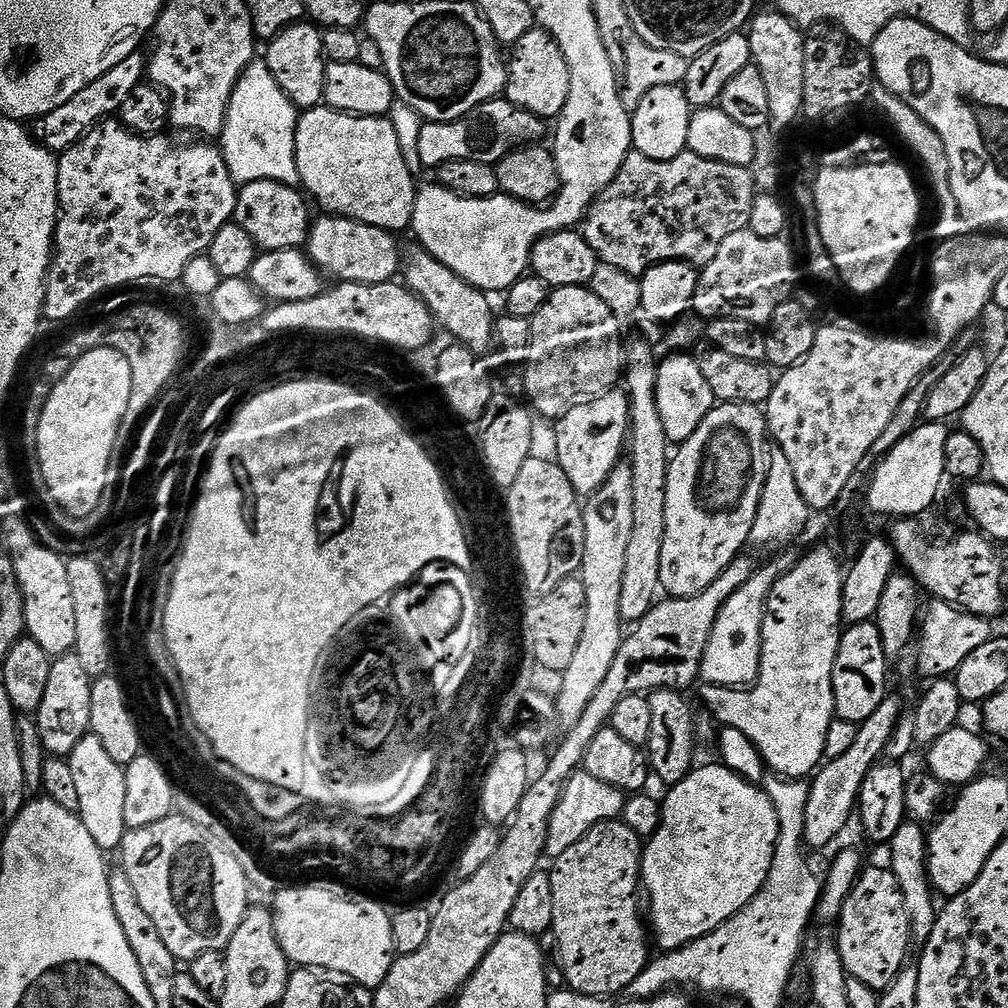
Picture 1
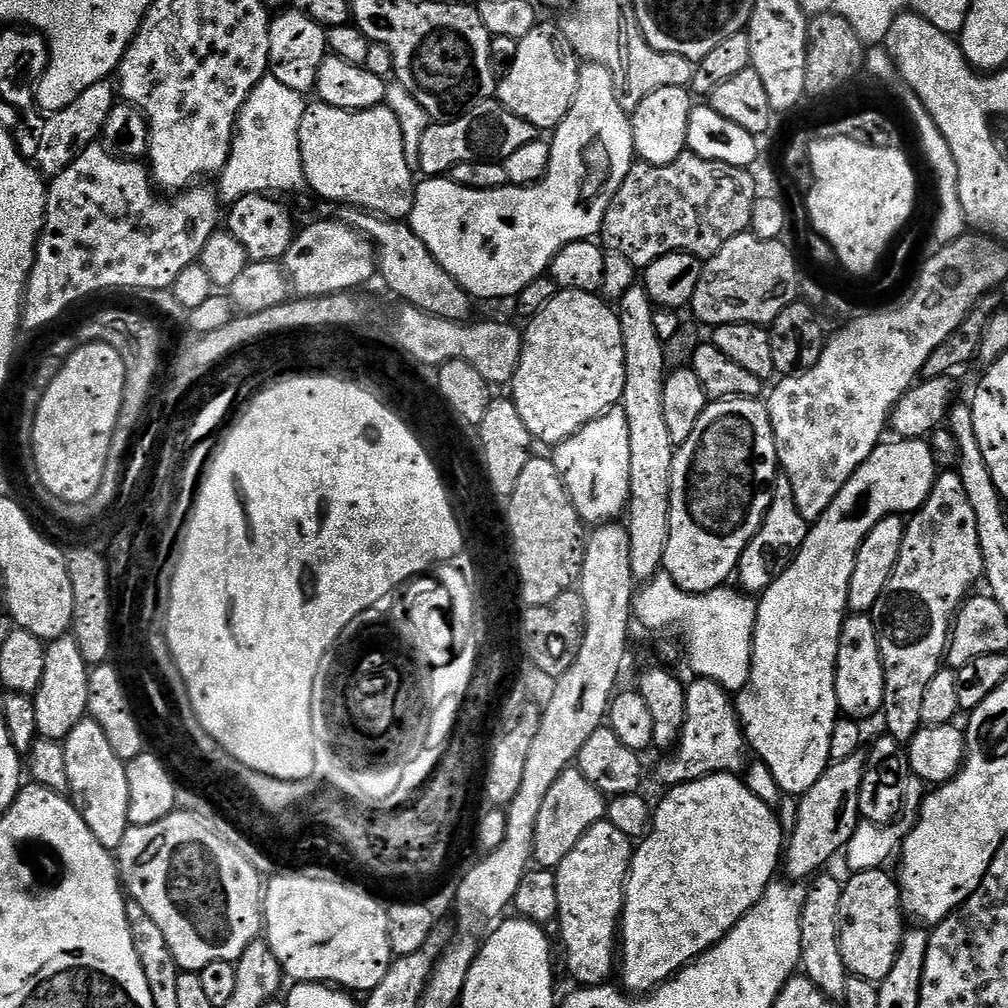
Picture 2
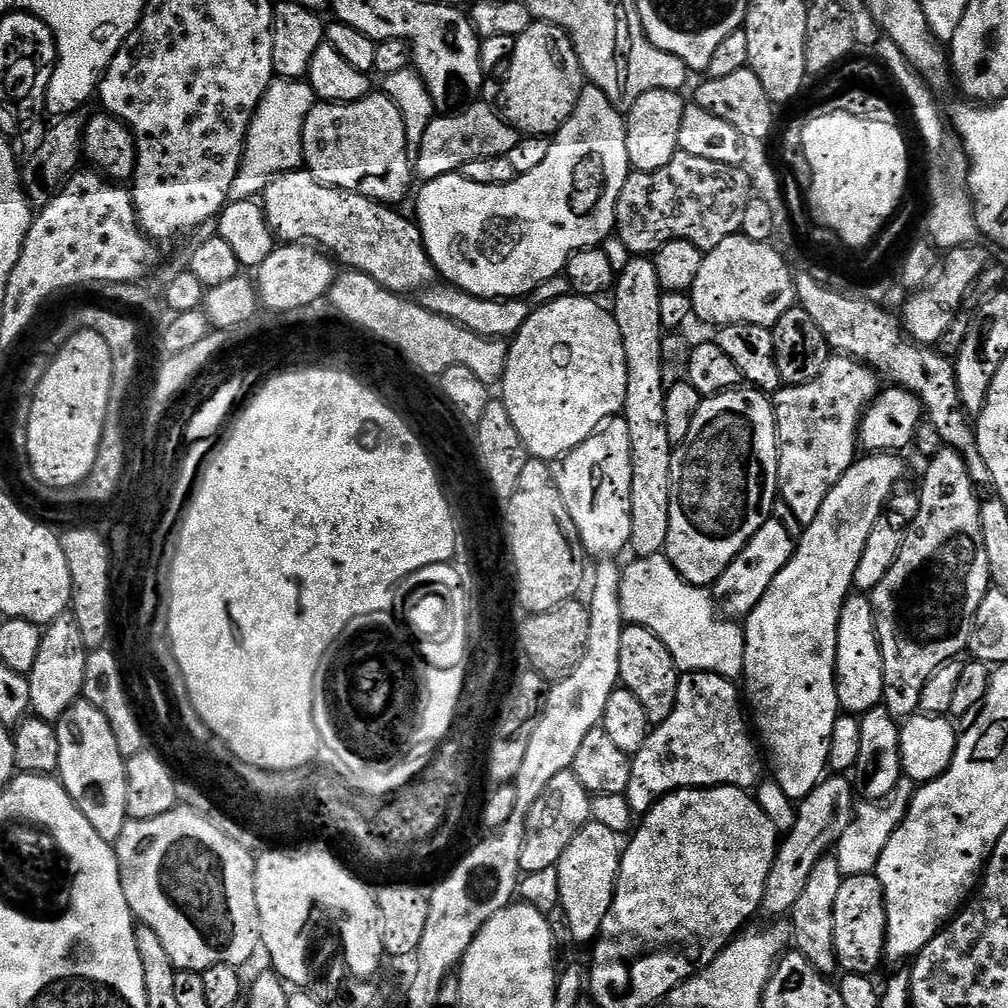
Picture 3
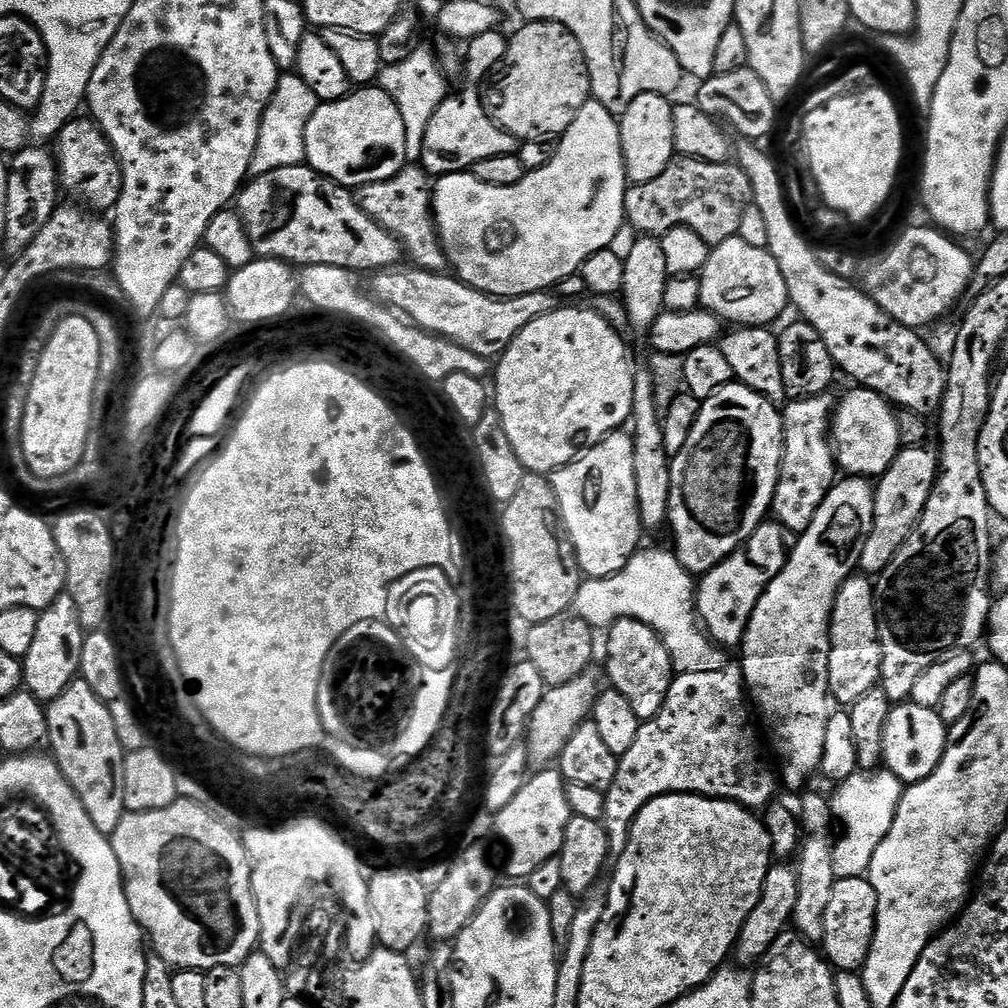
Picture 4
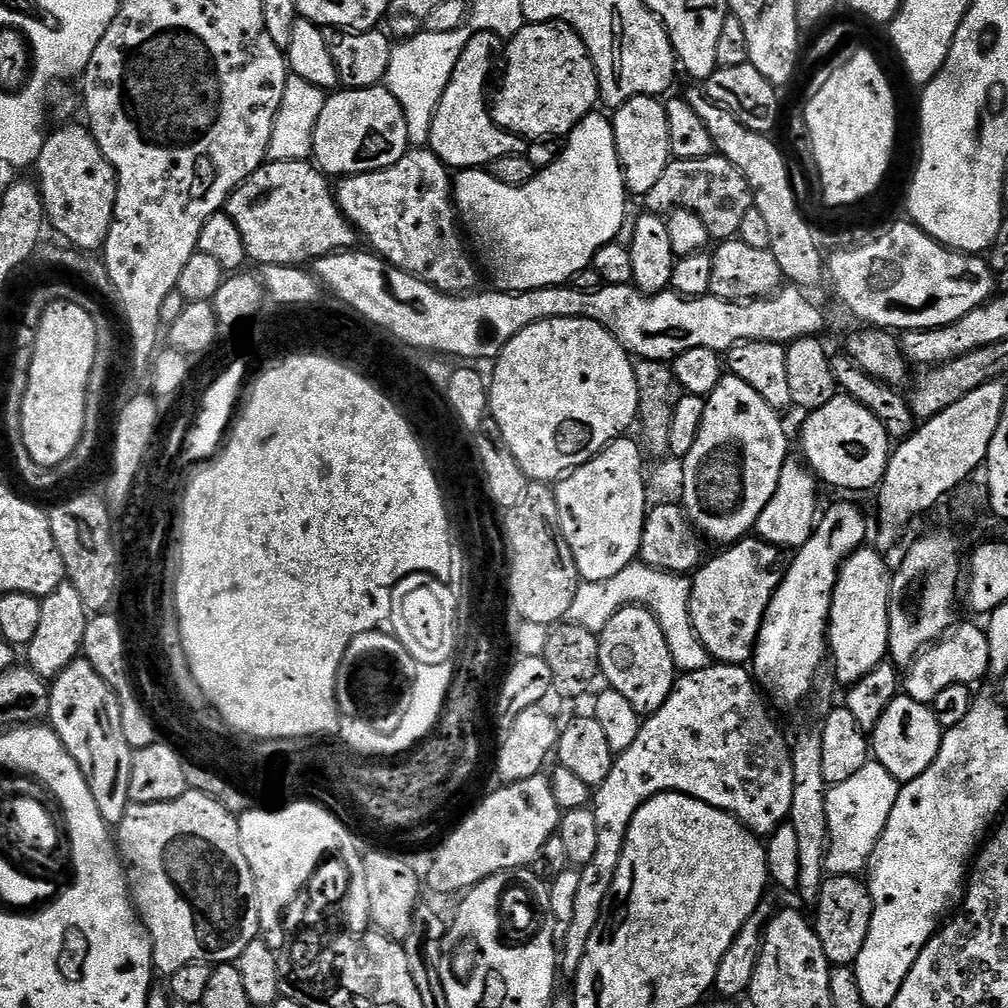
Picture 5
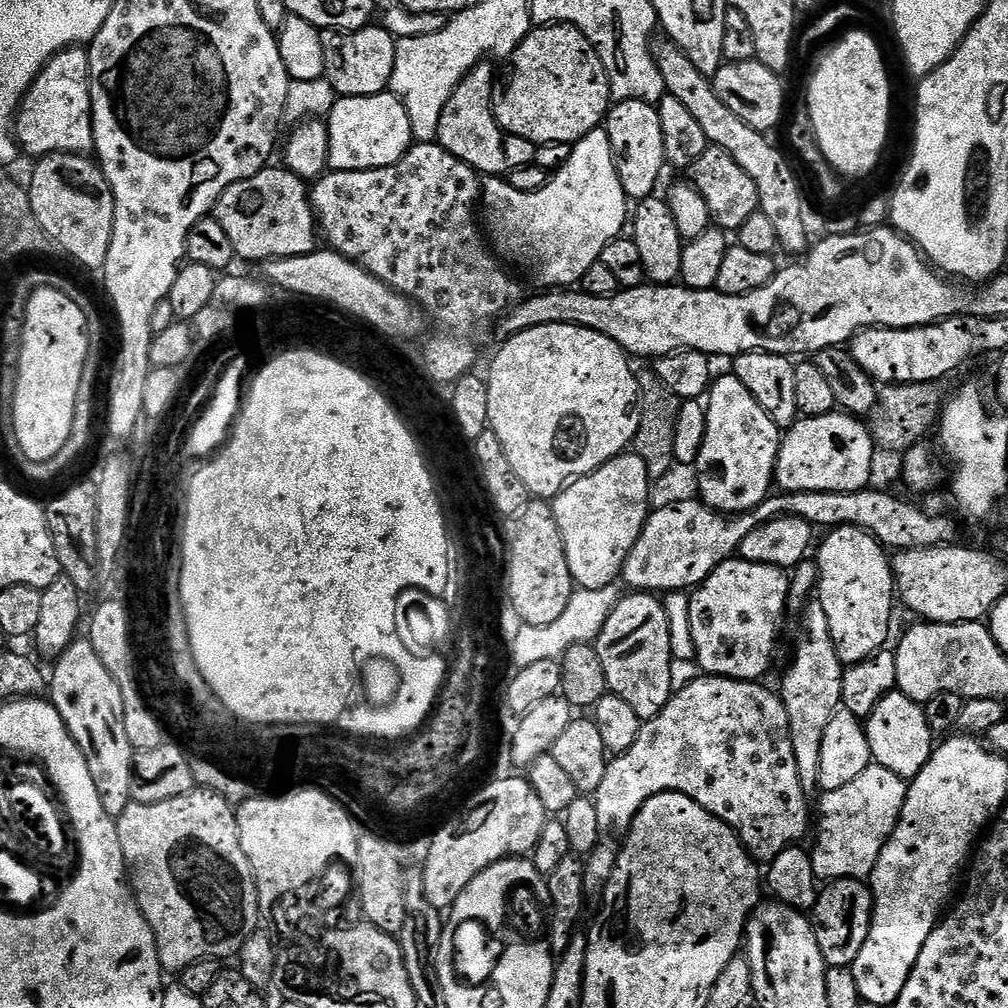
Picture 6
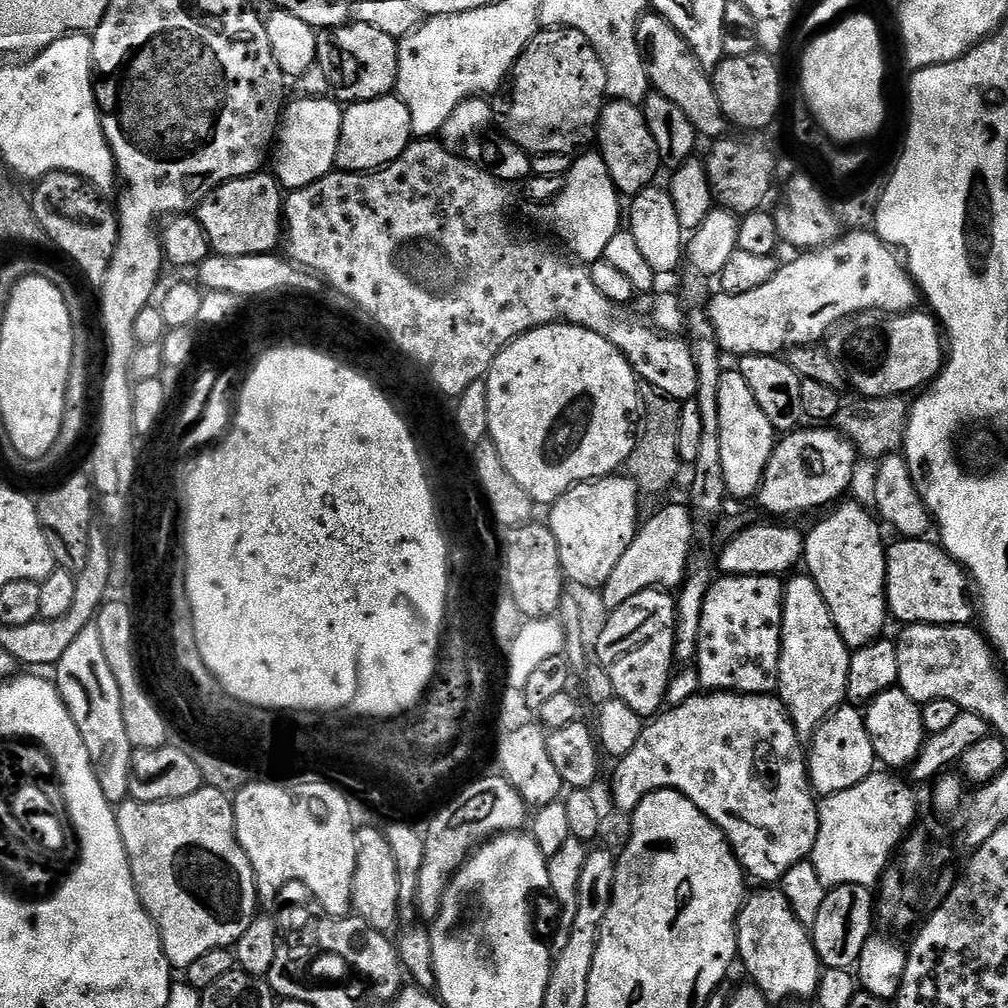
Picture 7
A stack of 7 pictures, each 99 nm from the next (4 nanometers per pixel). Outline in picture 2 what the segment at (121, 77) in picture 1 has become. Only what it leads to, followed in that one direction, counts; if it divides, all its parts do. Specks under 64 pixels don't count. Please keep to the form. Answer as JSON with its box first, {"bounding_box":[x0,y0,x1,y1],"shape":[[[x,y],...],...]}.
{"bounding_box":[34,80,118,178],"shape":[[[99,80],[92,83],[78,98],[58,112],[51,113],[44,124],[41,143],[38,152],[34,156],[34,163],[41,173],[48,178],[56,176],[66,168],[78,156],[88,148],[88,145],[95,143],[103,133],[103,126],[110,110],[113,109],[118,100],[118,92],[113,81]]]}

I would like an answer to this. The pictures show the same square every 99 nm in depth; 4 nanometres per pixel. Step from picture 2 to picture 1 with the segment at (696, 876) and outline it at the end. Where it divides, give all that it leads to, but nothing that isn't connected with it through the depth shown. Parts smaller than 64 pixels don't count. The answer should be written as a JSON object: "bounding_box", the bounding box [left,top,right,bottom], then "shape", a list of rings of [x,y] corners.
{"bounding_box":[640,763,778,953],"shape":[[[723,763],[708,764],[705,768],[693,767],[692,772],[682,782],[671,785],[667,789],[668,797],[663,797],[660,810],[660,825],[653,836],[647,837],[642,848],[640,857],[640,879],[643,891],[648,891],[648,904],[646,900],[646,916],[650,921],[650,932],[654,937],[654,944],[660,947],[661,953],[673,952],[714,930],[718,926],[725,924],[734,914],[738,914],[753,900],[762,890],[766,878],[770,874],[770,866],[774,862],[774,846],[778,842],[778,814],[774,814],[774,802],[764,793],[763,787],[751,784],[748,780],[742,779],[738,774],[734,774]]]}

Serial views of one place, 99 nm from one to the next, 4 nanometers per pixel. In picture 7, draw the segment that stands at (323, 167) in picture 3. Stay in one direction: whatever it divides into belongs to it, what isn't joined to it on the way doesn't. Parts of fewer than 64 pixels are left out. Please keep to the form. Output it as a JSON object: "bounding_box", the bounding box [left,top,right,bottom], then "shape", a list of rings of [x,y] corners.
{"bounding_box":[336,95,413,174],"shape":[[[395,95],[383,96],[370,102],[349,104],[344,108],[336,168],[341,172],[365,174],[387,168],[398,157],[404,155],[404,151],[413,139],[410,110],[406,110],[404,103]]]}

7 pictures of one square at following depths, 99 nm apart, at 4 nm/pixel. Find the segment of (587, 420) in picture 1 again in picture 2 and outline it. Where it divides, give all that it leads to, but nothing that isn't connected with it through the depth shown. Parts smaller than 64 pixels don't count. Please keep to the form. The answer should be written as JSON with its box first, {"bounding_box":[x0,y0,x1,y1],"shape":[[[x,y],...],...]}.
{"bounding_box":[550,406,630,526],"shape":[[[617,406],[586,422],[570,438],[555,445],[550,459],[558,470],[580,519],[588,526],[615,521],[628,507],[630,494],[630,422]]]}

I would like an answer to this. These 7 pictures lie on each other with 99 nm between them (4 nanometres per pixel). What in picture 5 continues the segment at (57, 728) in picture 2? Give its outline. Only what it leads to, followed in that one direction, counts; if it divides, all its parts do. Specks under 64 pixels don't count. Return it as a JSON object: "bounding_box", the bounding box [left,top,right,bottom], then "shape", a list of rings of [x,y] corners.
{"bounding_box":[26,582,90,682],"shape":[[[67,582],[59,584],[49,596],[43,597],[40,605],[42,615],[38,618],[38,630],[34,633],[34,642],[26,645],[28,652],[26,664],[45,682],[51,682],[63,674],[81,655],[90,613],[86,610],[78,590],[74,590],[74,586]]]}

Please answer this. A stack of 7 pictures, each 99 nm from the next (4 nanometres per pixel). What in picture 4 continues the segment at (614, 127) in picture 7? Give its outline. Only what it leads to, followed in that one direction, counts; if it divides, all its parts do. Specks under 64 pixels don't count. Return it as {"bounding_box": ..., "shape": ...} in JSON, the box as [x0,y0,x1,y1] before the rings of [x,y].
{"bounding_box":[618,94,677,185],"shape":[[[638,94],[618,118],[620,145],[624,159],[624,174],[629,185],[645,184],[658,178],[677,155],[674,142],[674,104],[669,97],[658,94]]]}

